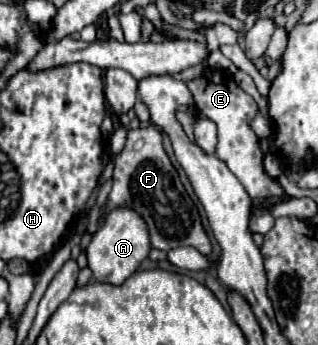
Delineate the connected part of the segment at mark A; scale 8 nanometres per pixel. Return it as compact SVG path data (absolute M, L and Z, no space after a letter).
M117 206L105 216L103 226L97 230L91 244L87 246L87 260L95 280L109 284L123 284L147 258L149 250L151 244L149 244L147 226L143 226L143 218L139 218L139 214L135 214L135 210L127 206Z

